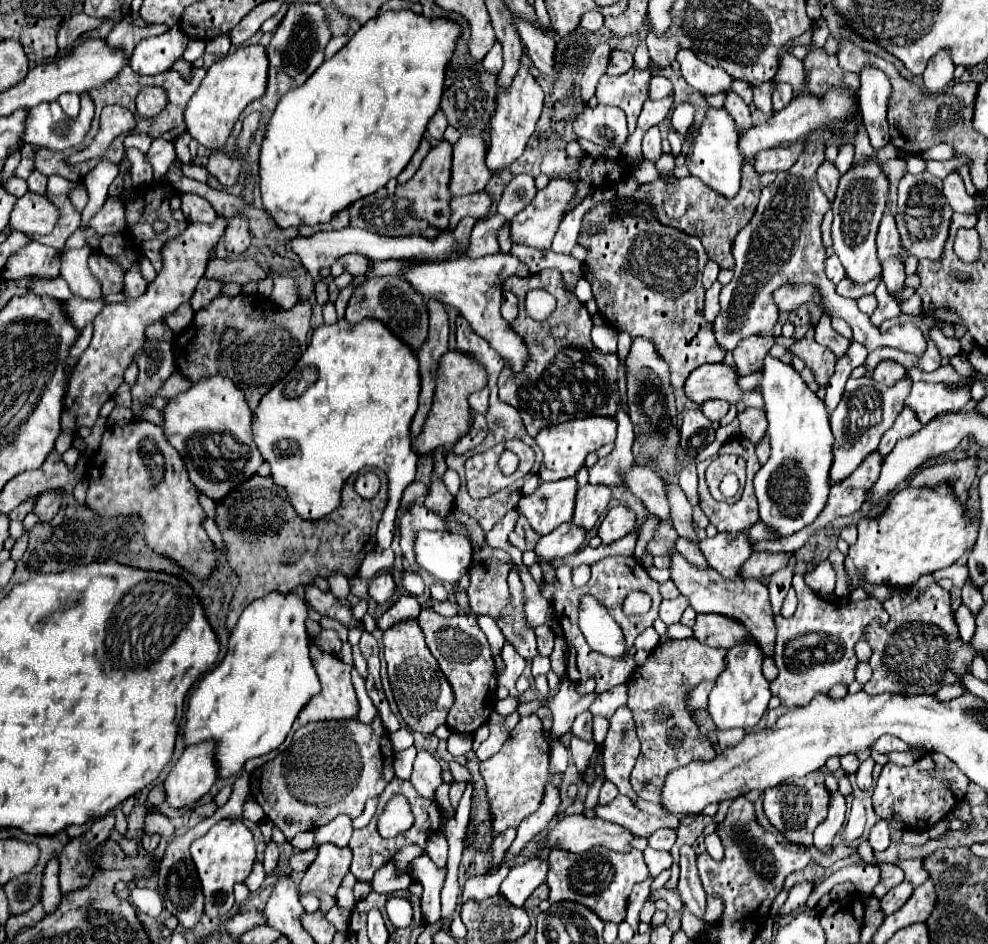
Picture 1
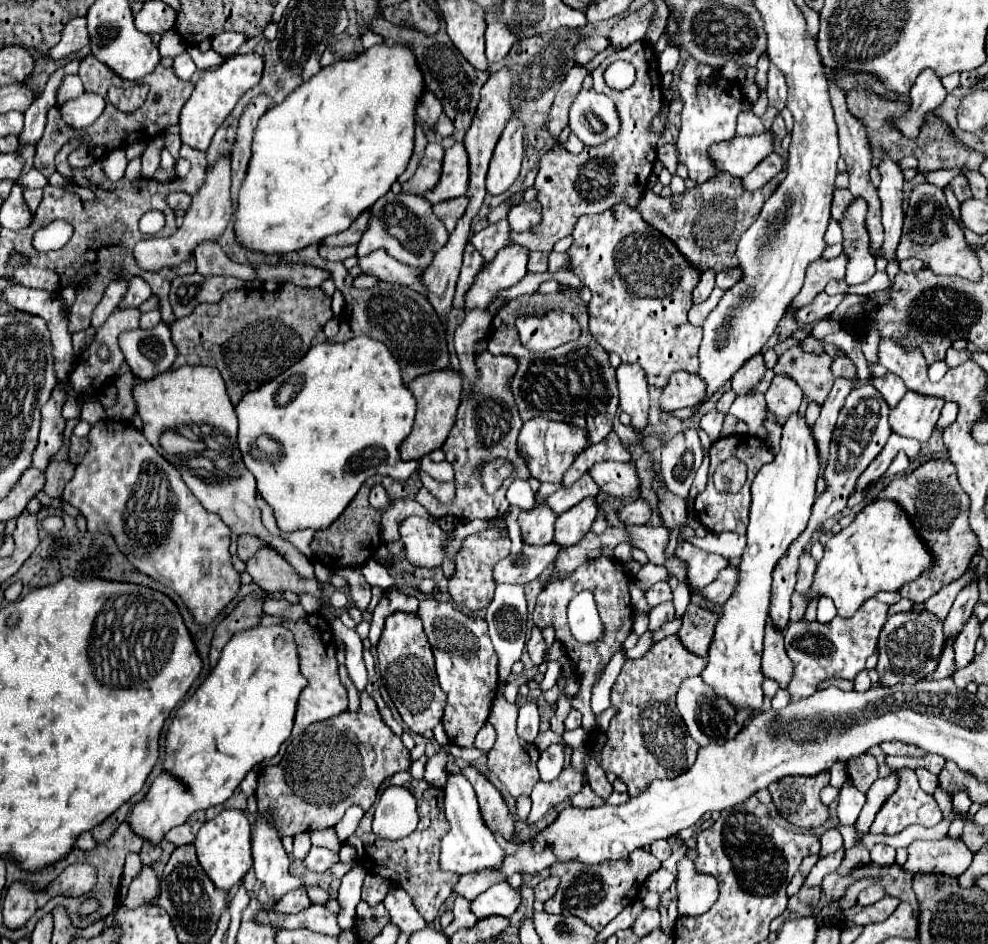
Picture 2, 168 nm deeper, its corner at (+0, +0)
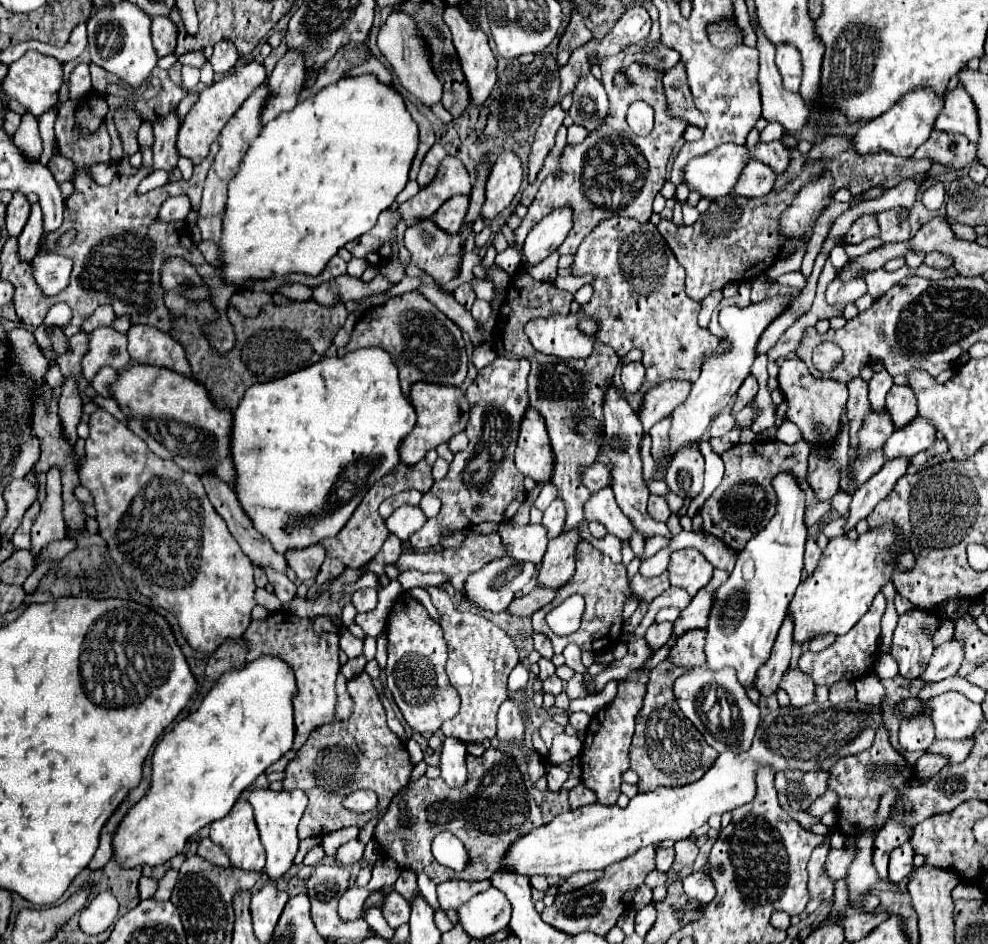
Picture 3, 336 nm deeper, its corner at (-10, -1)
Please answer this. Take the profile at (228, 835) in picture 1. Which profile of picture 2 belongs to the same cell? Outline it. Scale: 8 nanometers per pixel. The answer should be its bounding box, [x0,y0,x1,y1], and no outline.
[195,810,253,890]

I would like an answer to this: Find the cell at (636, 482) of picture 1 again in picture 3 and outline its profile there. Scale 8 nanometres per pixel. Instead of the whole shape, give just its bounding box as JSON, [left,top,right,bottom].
[583,463,611,493]

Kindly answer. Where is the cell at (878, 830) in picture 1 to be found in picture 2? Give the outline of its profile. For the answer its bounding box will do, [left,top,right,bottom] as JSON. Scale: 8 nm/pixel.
[871,844,895,866]

